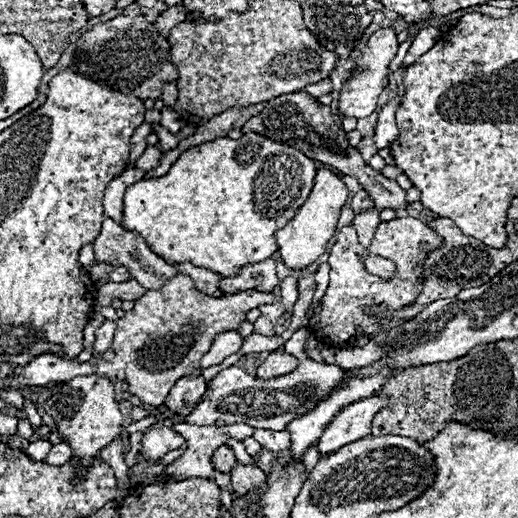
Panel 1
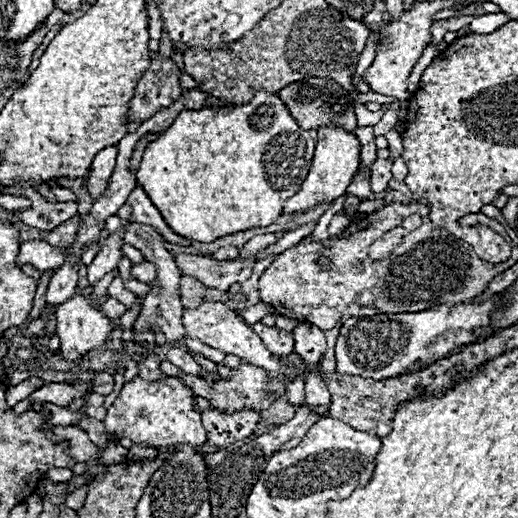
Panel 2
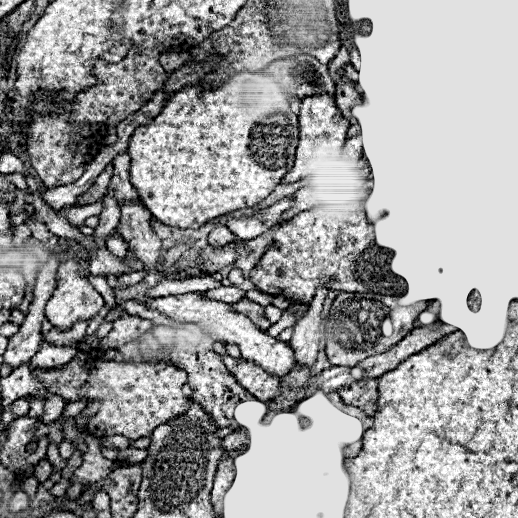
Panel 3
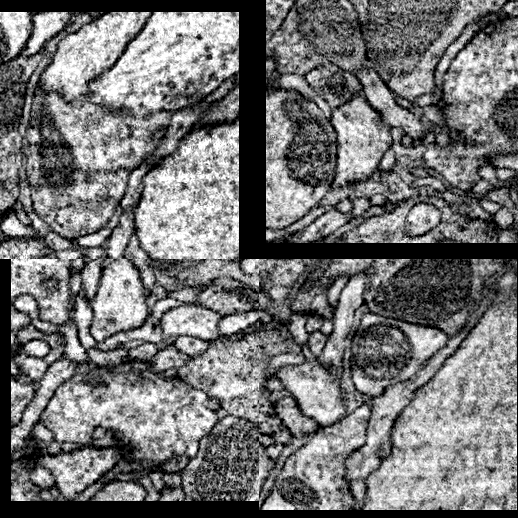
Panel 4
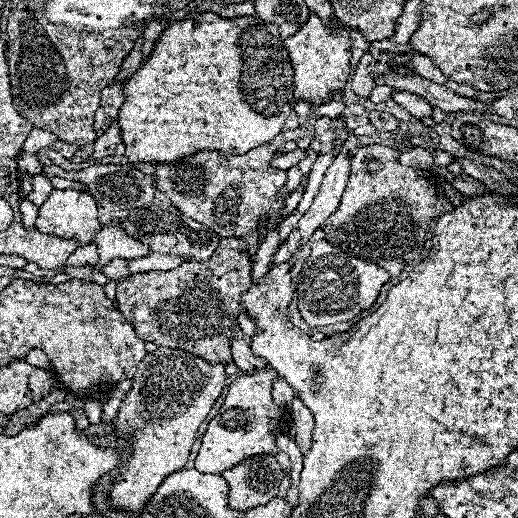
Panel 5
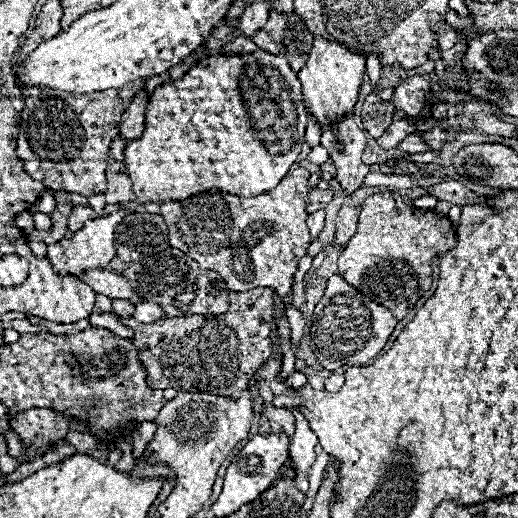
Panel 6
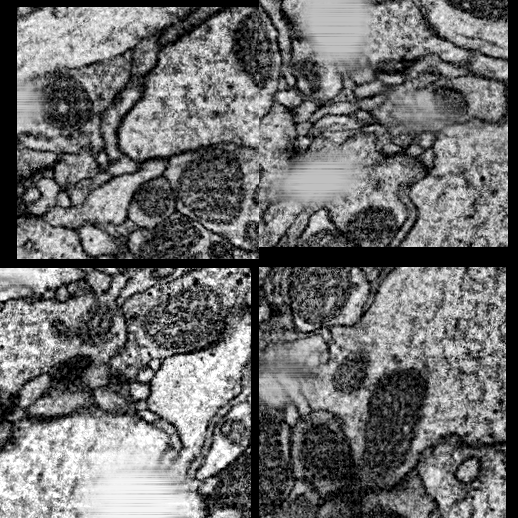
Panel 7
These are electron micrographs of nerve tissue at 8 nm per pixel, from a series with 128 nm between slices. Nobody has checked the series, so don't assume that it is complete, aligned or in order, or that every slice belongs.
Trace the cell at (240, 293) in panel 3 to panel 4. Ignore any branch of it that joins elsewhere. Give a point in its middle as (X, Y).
(235, 324)

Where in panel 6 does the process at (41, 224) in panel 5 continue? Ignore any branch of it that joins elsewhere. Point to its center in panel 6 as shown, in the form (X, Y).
(92, 248)

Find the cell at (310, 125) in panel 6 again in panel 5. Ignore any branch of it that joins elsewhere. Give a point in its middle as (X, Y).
(304, 109)

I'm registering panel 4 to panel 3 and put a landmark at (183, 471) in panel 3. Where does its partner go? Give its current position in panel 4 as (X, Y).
(227, 491)

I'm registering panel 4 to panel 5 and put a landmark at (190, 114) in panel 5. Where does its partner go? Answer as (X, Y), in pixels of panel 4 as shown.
(211, 209)

